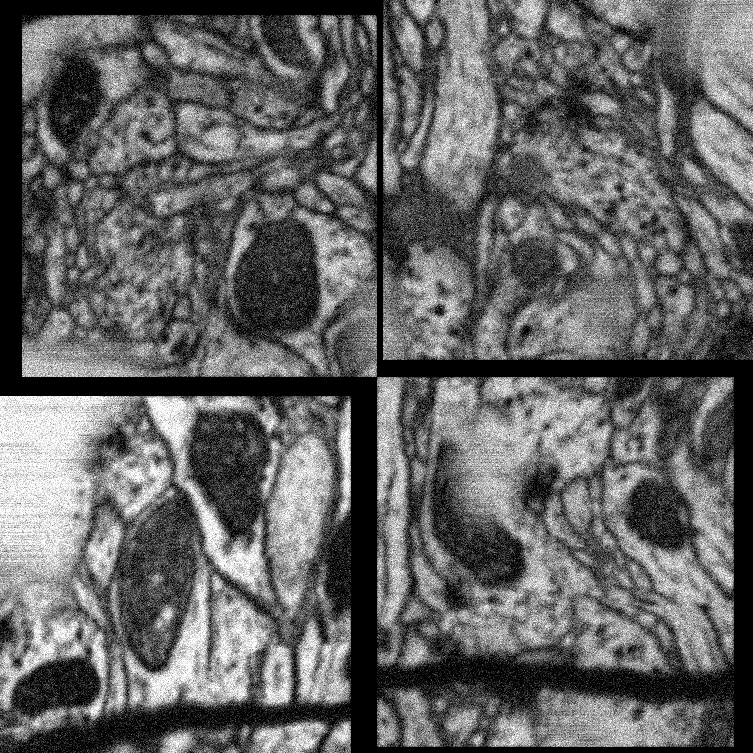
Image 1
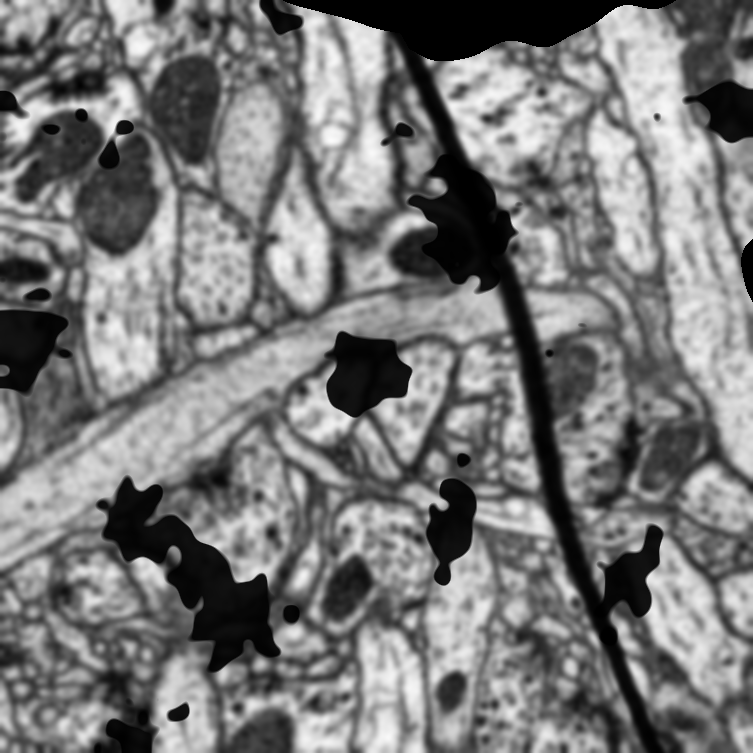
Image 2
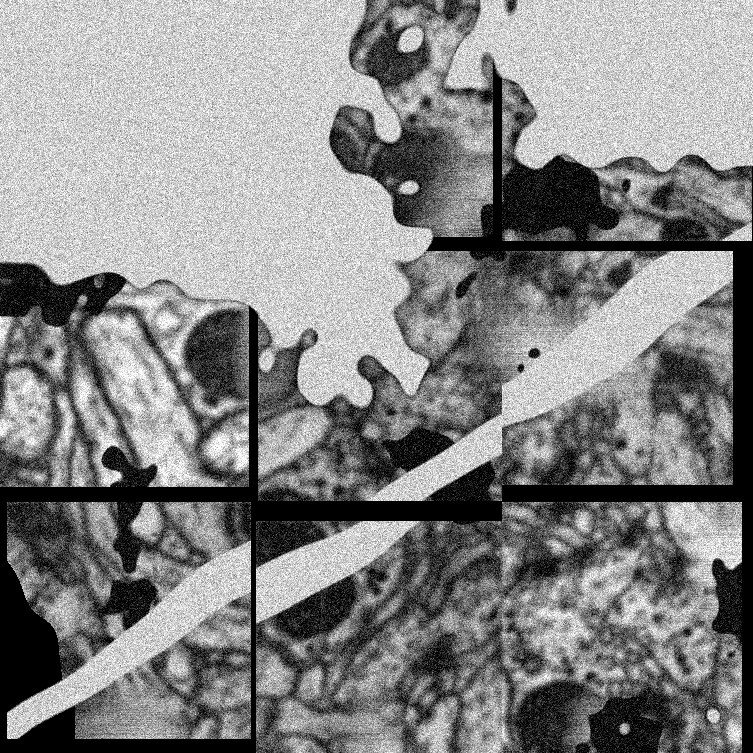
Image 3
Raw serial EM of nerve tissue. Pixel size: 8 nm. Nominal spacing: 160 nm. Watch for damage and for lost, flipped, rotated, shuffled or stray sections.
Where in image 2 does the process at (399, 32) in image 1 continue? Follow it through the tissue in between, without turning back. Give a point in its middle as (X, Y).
(379, 464)

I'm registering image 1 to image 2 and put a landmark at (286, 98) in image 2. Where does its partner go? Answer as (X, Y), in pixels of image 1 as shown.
(325, 454)

